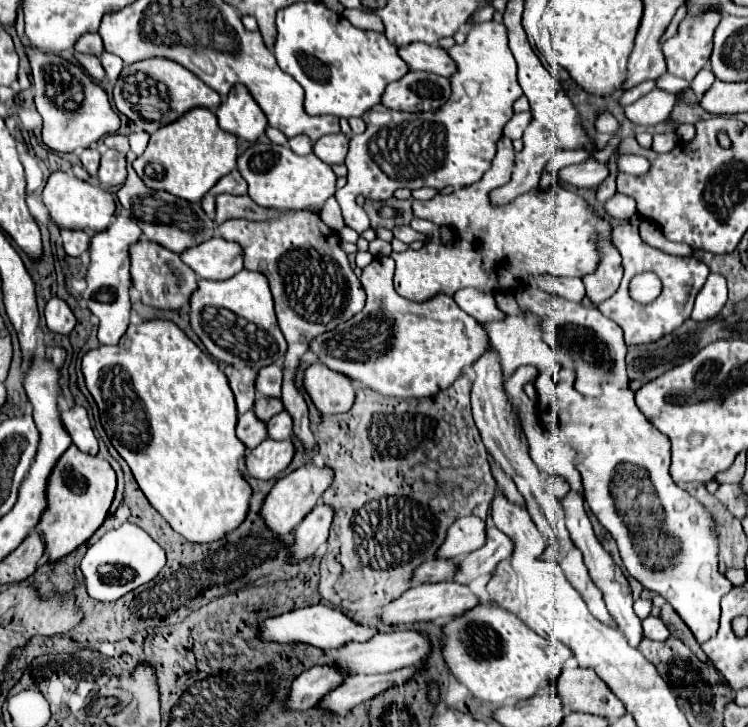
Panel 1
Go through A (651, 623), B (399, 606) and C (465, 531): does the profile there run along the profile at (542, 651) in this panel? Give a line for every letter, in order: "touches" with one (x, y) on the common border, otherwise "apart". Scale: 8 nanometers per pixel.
A: apart
B: touches (468, 608)
C: apart

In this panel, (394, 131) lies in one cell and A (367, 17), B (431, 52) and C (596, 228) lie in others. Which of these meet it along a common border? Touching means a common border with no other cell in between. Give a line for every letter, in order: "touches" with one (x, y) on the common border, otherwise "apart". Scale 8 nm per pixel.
A: apart
B: touches (453, 62)
C: touches (489, 167)

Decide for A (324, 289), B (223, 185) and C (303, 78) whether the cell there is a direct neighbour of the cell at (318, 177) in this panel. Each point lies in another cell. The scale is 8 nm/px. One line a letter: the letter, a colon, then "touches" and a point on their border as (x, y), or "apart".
A: touches (293, 211)
B: touches (243, 178)
C: apart

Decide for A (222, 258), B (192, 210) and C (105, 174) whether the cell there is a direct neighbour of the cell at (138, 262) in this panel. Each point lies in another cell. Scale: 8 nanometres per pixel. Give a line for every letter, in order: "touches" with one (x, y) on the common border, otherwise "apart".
A: touches (188, 266)
B: touches (160, 244)
C: apart

